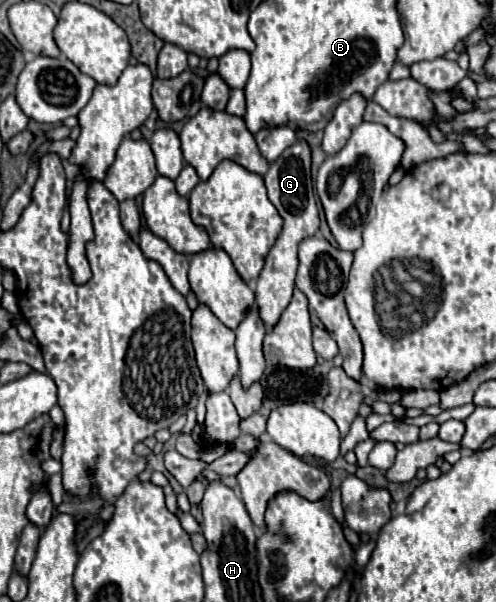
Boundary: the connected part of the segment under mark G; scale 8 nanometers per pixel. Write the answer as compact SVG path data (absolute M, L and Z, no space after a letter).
M298 139L294 145L286 147L286 151L270 163L268 173L264 175L264 183L268 189L268 197L278 209L278 213L284 219L282 233L278 235L276 243L266 255L264 269L260 271L258 285L256 285L256 303L260 309L262 321L272 327L276 325L278 317L286 309L286 305L292 299L294 291L294 279L296 279L296 267L298 267L298 243L310 235L314 235L320 227L318 207L312 191L312 179L310 179L310 145L304 139Z

